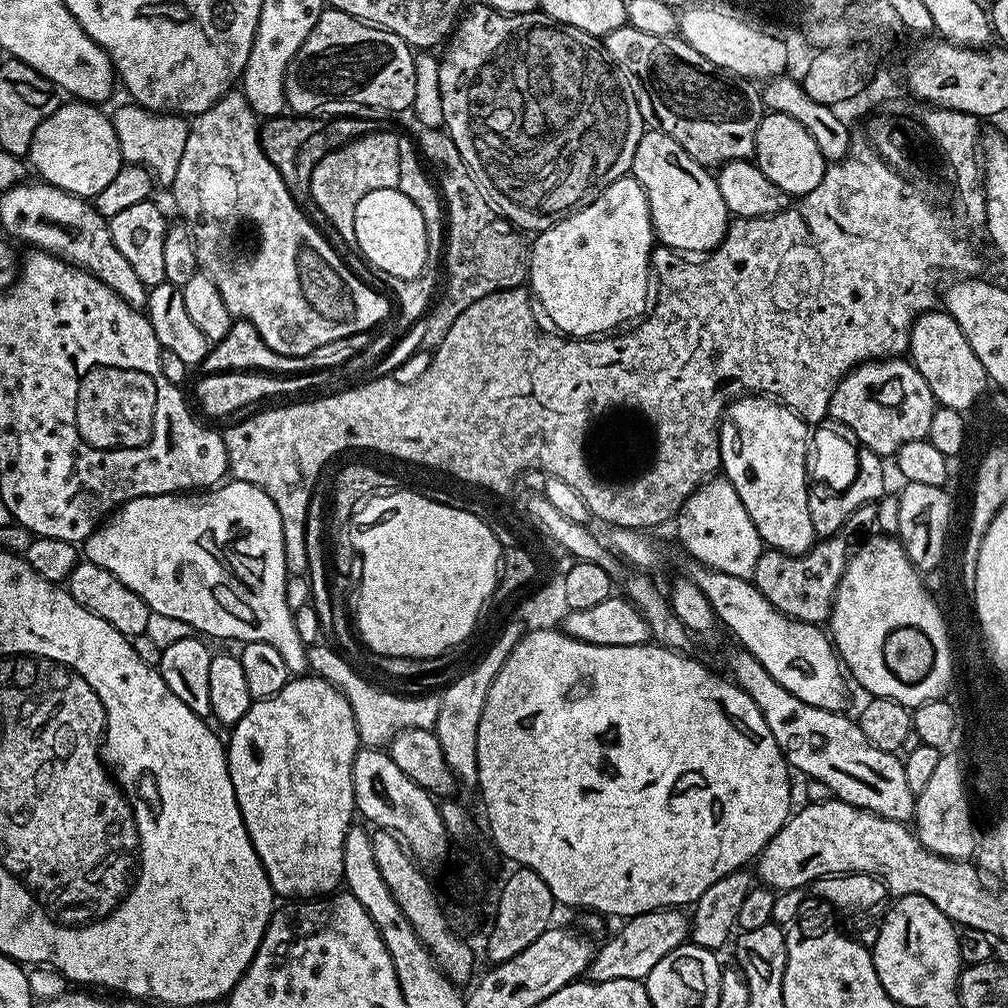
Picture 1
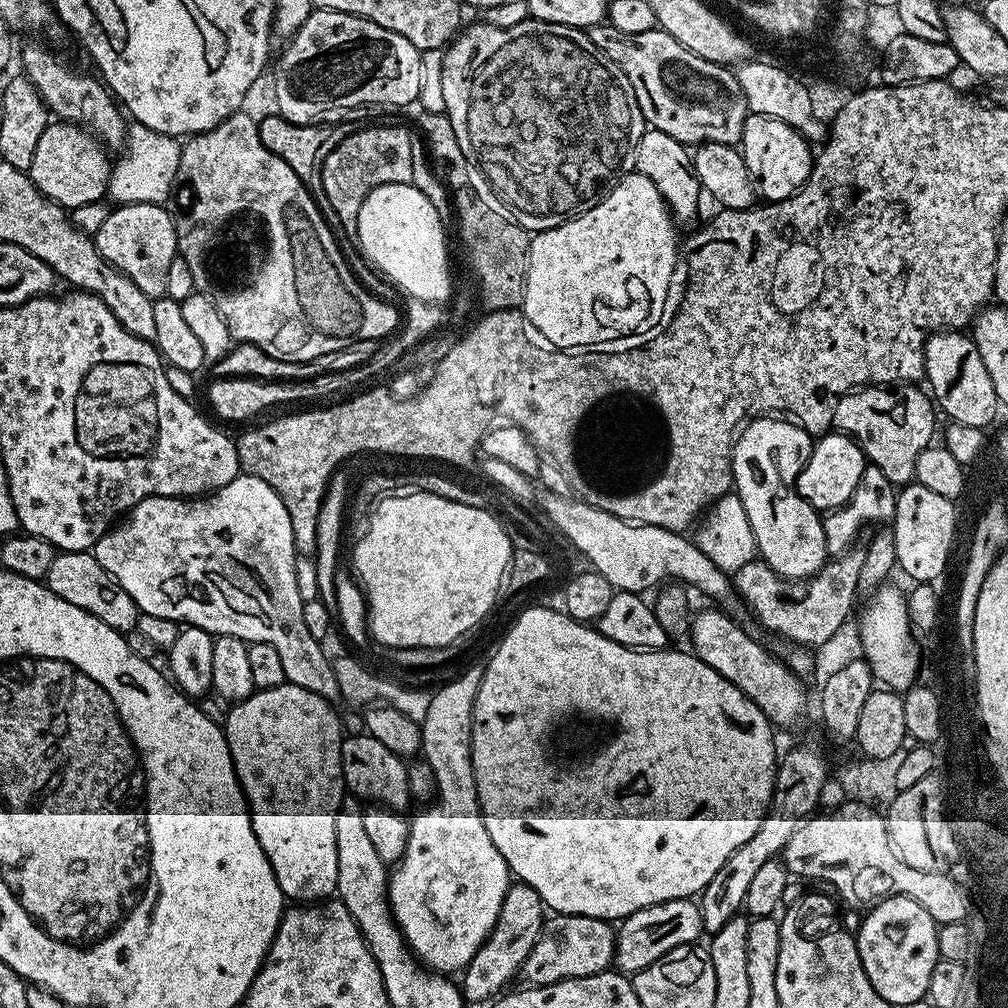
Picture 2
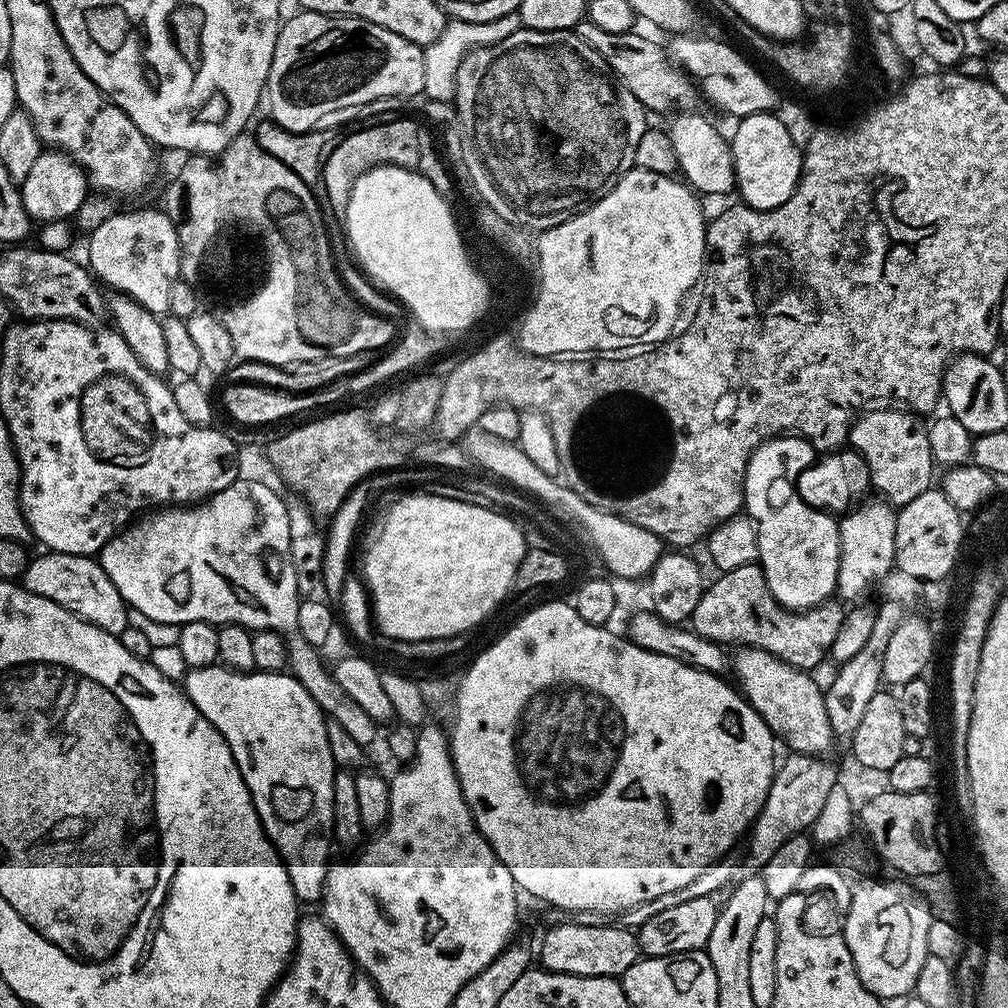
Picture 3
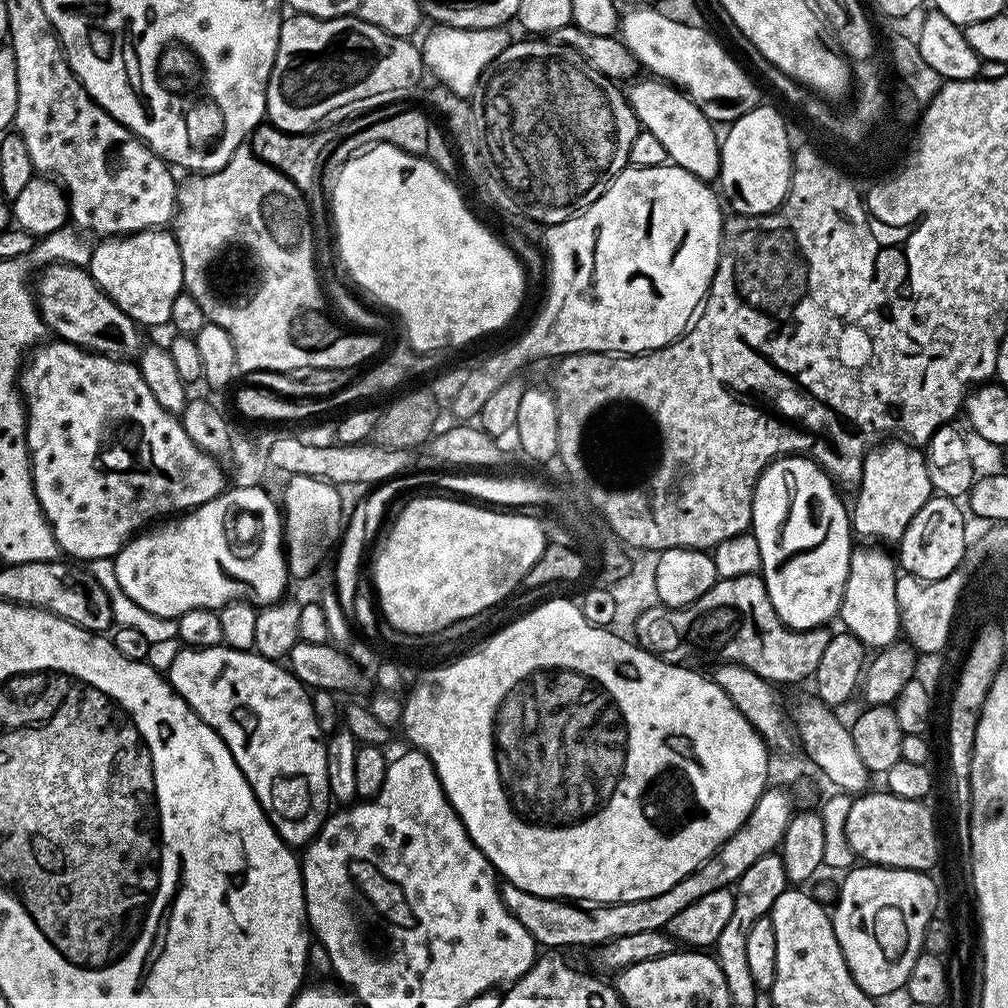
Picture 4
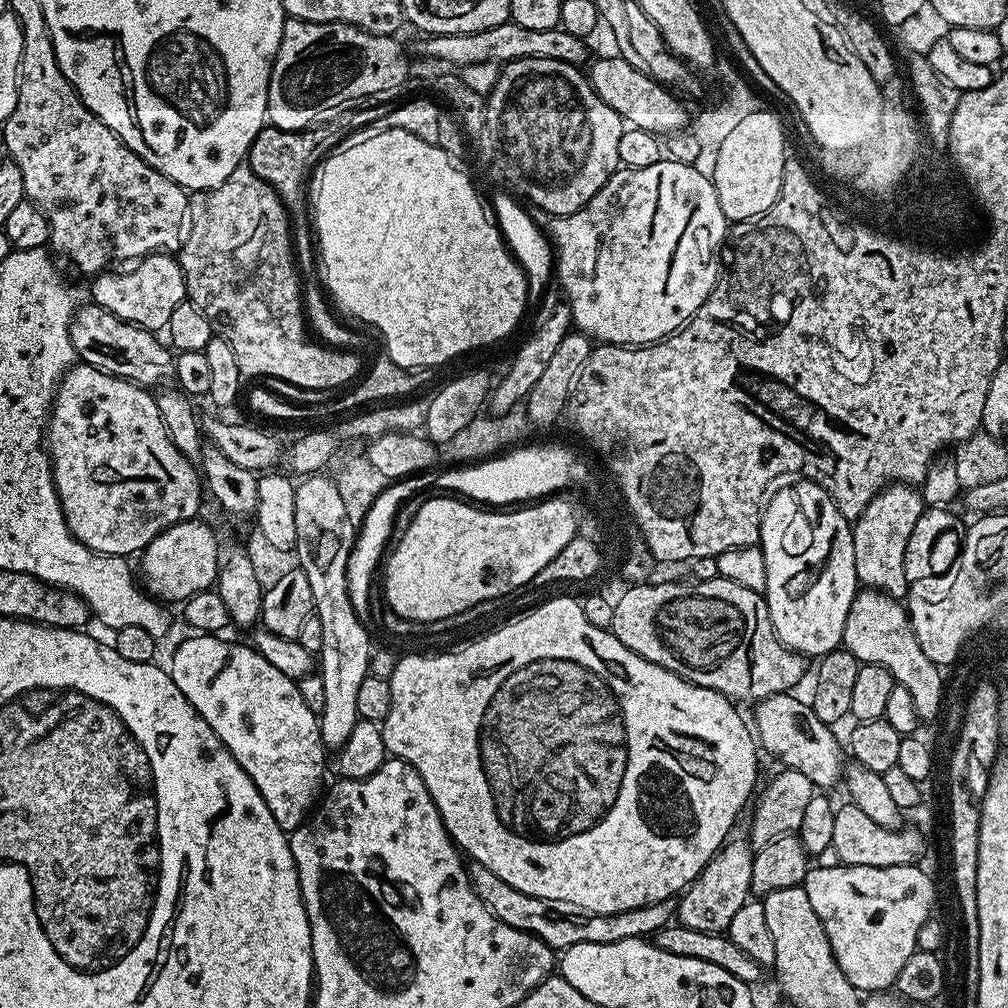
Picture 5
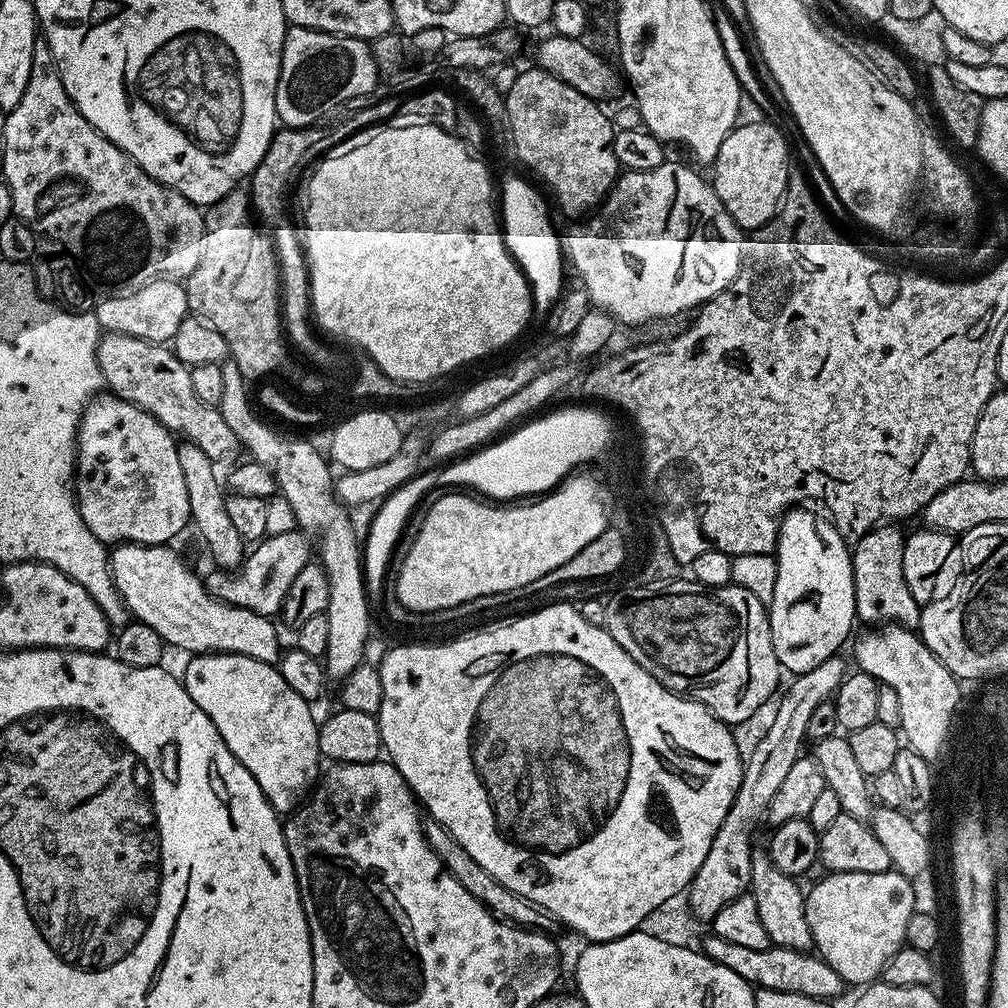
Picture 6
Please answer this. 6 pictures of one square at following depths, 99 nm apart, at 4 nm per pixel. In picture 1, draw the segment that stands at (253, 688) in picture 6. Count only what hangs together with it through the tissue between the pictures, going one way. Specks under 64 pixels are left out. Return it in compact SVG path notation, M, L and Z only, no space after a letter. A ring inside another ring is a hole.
M300 674L289 679L278 694L253 702L231 732L232 741L226 744L228 773L248 837L270 878L273 893L284 896L280 898L319 898L337 891L344 879L342 846L346 830L357 815L352 767L362 747L350 702L335 684L321 676Z

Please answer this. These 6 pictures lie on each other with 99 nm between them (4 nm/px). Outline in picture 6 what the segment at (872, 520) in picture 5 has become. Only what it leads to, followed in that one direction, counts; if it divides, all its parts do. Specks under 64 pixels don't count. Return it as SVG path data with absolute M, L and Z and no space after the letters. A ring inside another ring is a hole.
M884 522L879 526L872 528L864 536L859 537L855 541L854 551L852 552L852 577L854 578L854 594L856 595L856 615L861 621L865 620L865 625L868 626L883 626L885 624L899 624L902 628L915 629L920 622L920 609L922 604L917 600L912 588L906 586L906 578L902 574L902 554L904 553L904 541L906 539L905 533L899 532L899 527L893 526L891 523Z

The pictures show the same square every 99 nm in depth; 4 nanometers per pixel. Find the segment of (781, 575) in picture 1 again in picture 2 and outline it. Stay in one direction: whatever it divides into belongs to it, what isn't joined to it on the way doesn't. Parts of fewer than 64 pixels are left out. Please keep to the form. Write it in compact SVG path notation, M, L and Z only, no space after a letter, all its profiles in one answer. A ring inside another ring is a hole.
M857 554L852 564L840 568L837 559L833 559L807 580L786 580L763 559L753 558L734 573L734 591L741 601L748 603L766 631L789 640L789 645L816 650L850 620L852 607L858 601L858 570L862 570L863 561L863 555Z

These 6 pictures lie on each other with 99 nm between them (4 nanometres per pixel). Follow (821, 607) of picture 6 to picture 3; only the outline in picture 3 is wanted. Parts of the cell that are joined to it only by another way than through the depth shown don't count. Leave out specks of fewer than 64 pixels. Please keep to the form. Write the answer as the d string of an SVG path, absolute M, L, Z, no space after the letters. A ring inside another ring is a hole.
M785 434L783 436L773 436L772 439L764 441L759 444L752 452L752 457L748 459L746 466L746 474L744 475L744 508L747 515L750 517L753 524L756 525L756 541L760 547L760 554L758 563L764 570L764 577L770 586L770 590L774 594L774 598L783 606L783 608L791 608L793 610L803 610L805 608L815 608L816 605L824 603L837 591L838 585L836 579L838 578L838 566L840 565L840 526L835 515L822 512L819 508L811 508L807 502L803 500L798 493L796 493L796 485L791 479L799 476L802 470L806 470L812 463L818 459L818 453L813 448L811 442L804 439L802 436L793 436Z

